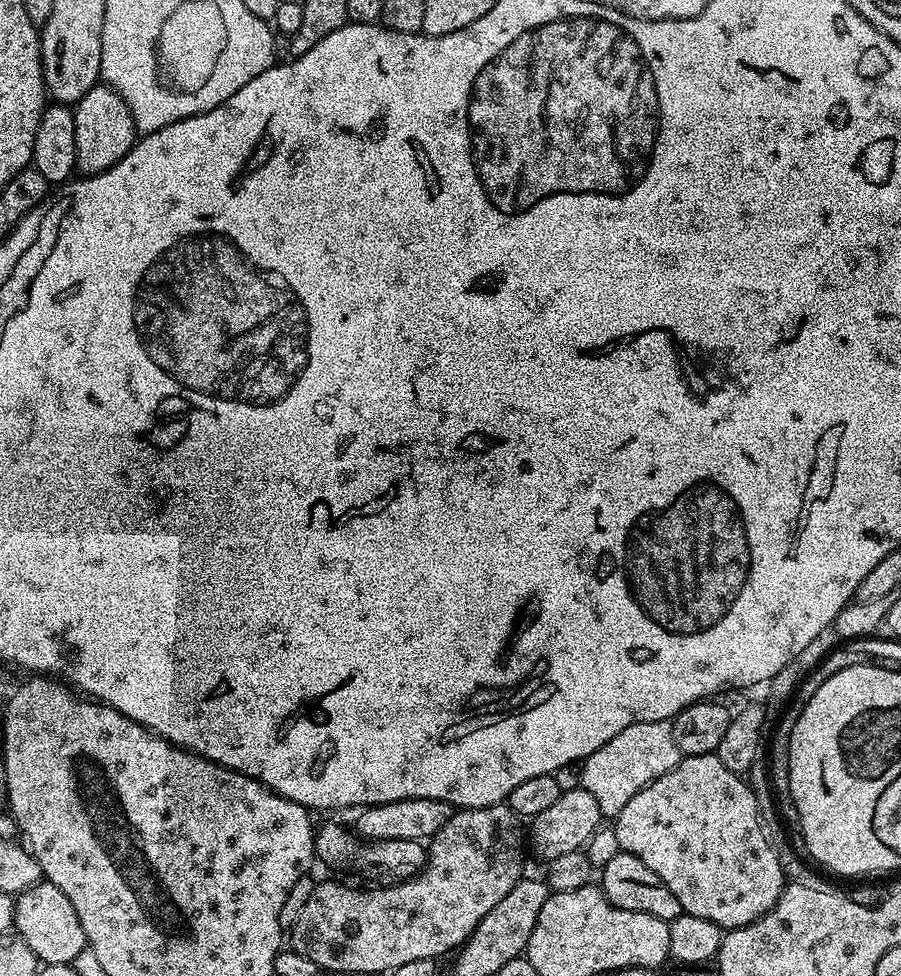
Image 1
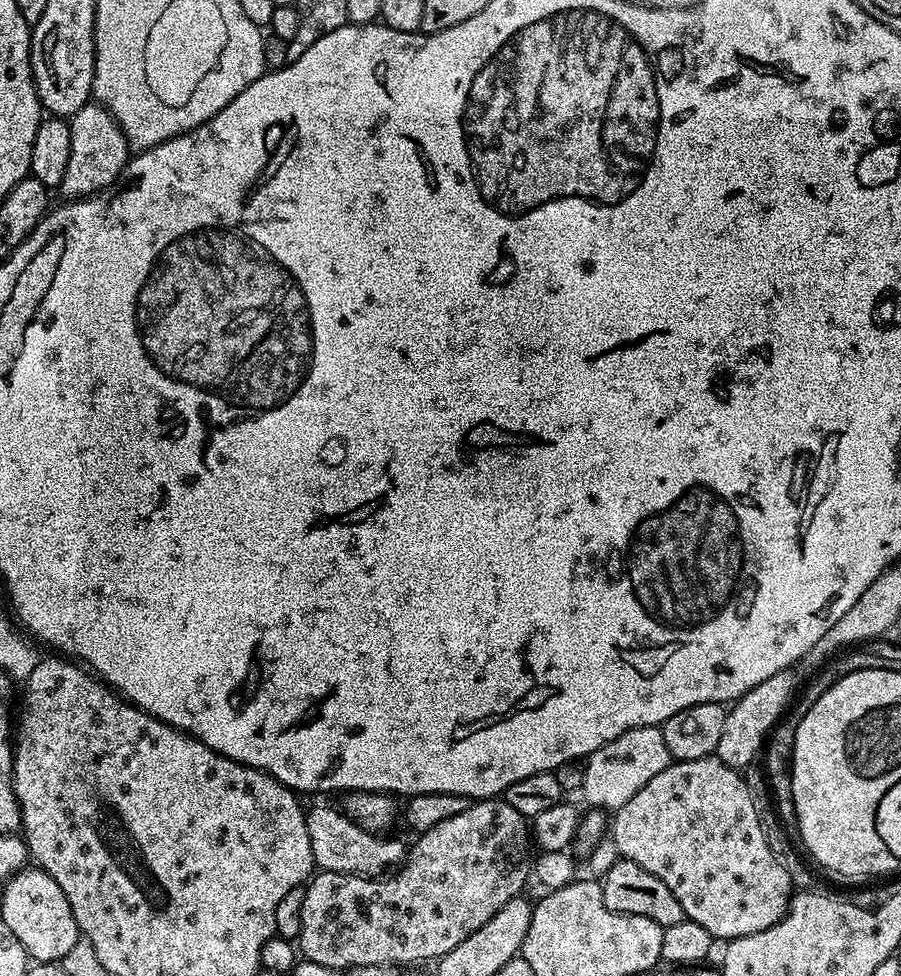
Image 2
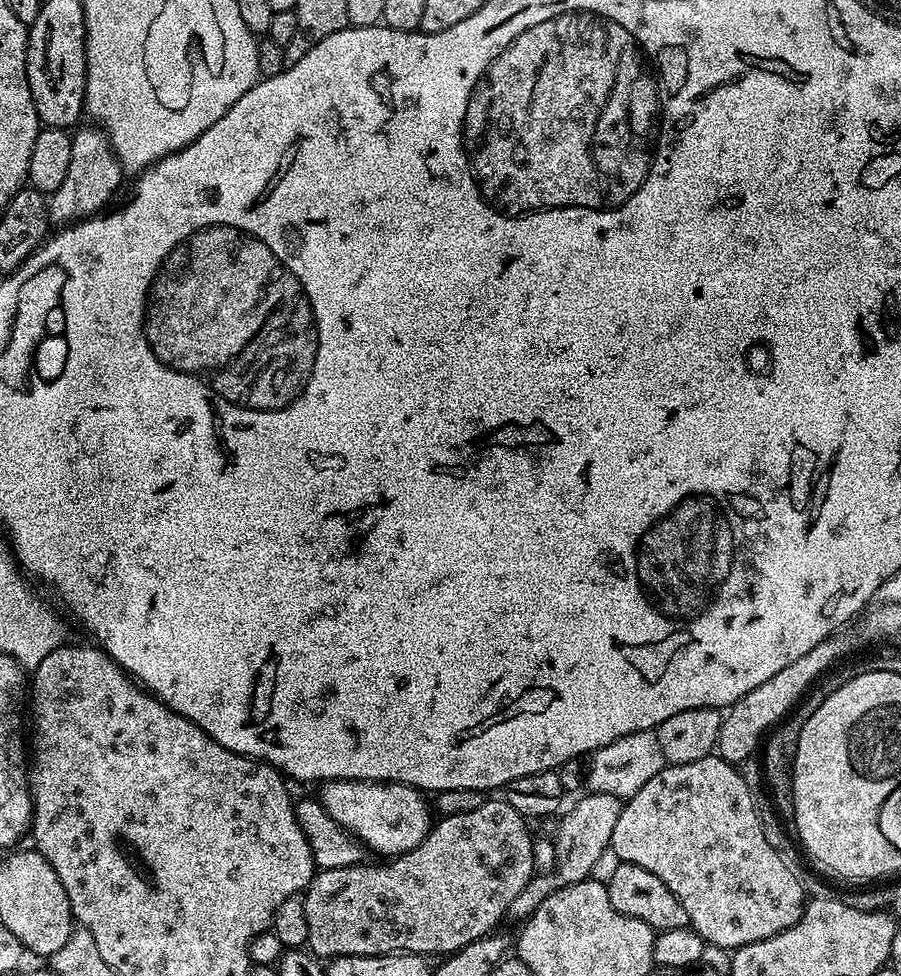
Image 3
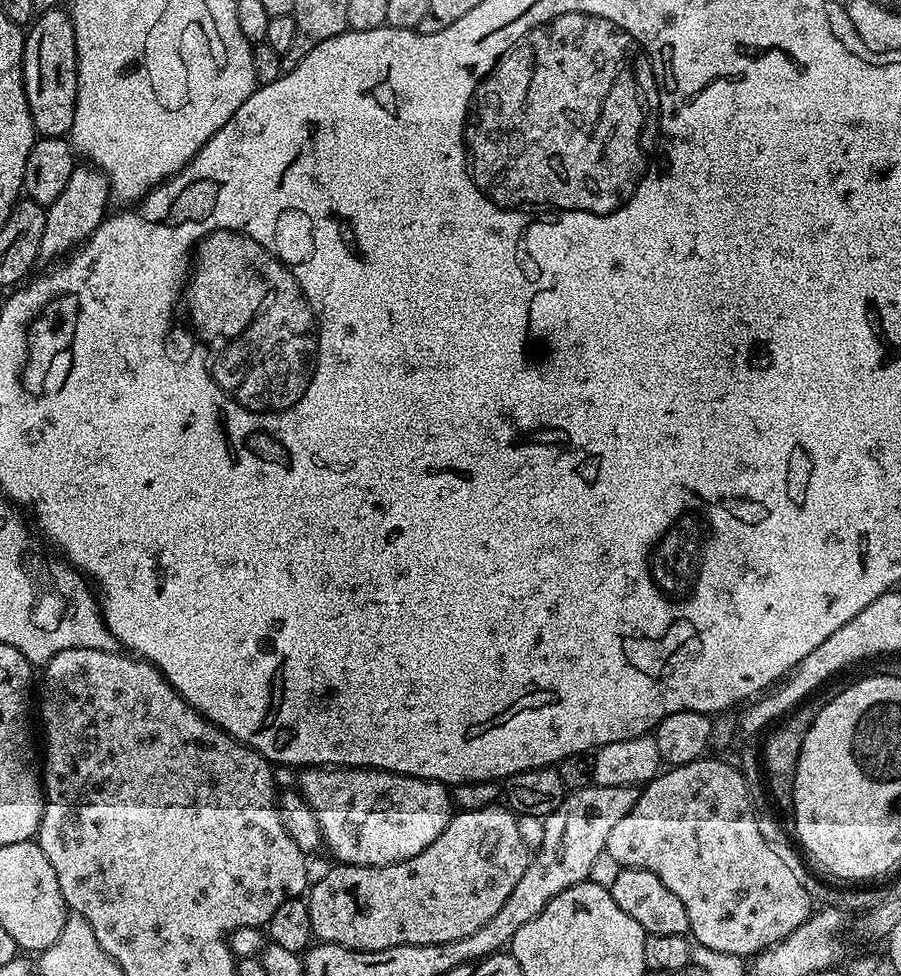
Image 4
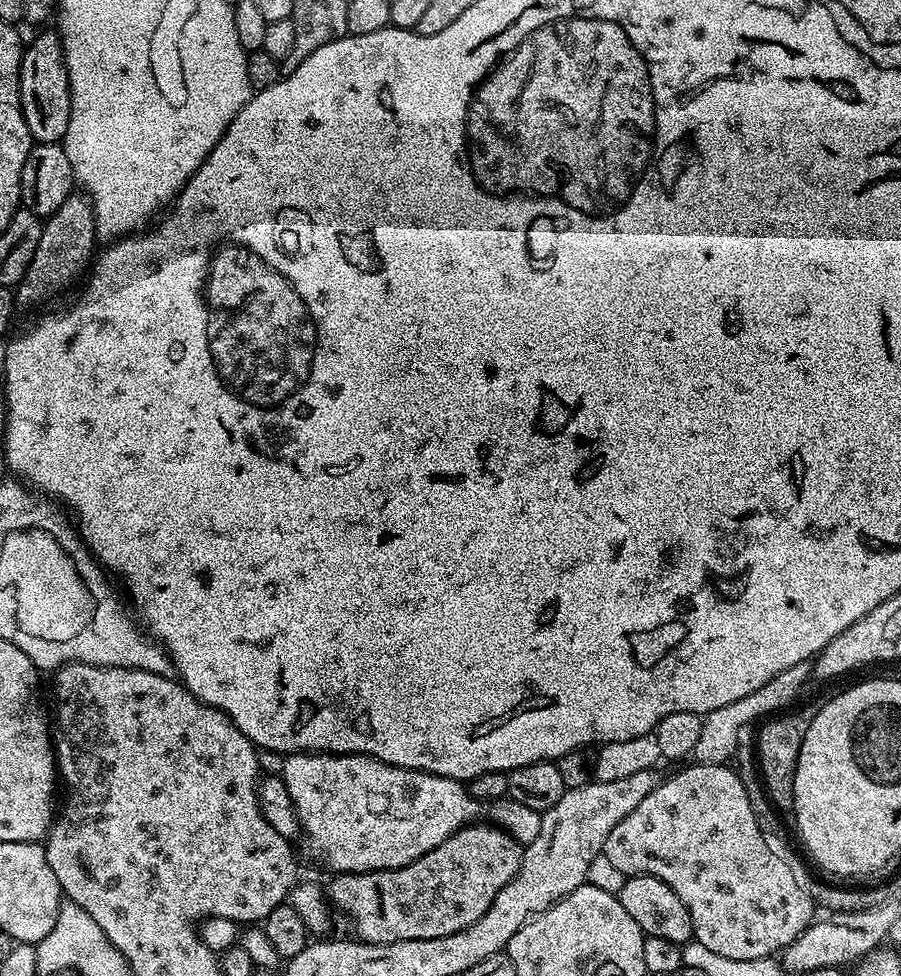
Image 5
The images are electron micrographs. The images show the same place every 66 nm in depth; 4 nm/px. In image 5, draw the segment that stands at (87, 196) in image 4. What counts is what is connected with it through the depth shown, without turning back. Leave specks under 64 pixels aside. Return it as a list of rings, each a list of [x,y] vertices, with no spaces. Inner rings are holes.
[[[85,195],[68,196],[66,202],[62,202],[62,206],[58,206],[58,210],[54,210],[54,214],[43,221],[43,226],[42,239],[38,242],[38,250],[34,250],[34,258],[26,270],[24,282],[14,292],[19,303],[21,300],[24,304],[36,304],[70,287],[80,275],[80,279],[85,275],[97,251],[96,219],[92,203]]]

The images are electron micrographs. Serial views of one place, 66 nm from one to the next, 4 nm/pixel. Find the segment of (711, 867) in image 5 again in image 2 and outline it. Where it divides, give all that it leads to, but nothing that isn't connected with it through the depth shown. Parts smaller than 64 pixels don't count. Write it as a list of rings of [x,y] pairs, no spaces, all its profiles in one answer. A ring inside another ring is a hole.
[[[715,755],[697,760],[678,760],[669,764],[666,770],[662,770],[662,774],[650,778],[650,782],[646,782],[646,786],[642,786],[642,790],[638,790],[638,794],[634,794],[634,798],[630,798],[630,802],[626,802],[626,806],[615,809],[613,816],[616,817],[613,820],[611,817],[610,820],[610,839],[614,842],[614,846],[618,846],[621,857],[630,862],[638,862],[638,866],[642,866],[642,870],[650,870],[650,874],[654,874],[654,878],[666,882],[666,886],[674,893],[674,898],[678,898],[678,902],[682,902],[685,917],[698,922],[698,926],[704,927],[717,941],[727,942],[734,938],[758,934],[758,930],[770,930],[770,926],[774,926],[788,913],[788,904],[794,895],[790,874],[770,850],[768,839],[760,825],[758,810],[754,810],[754,798],[750,794],[743,775],[737,769],[726,766],[721,760],[716,759]]]

